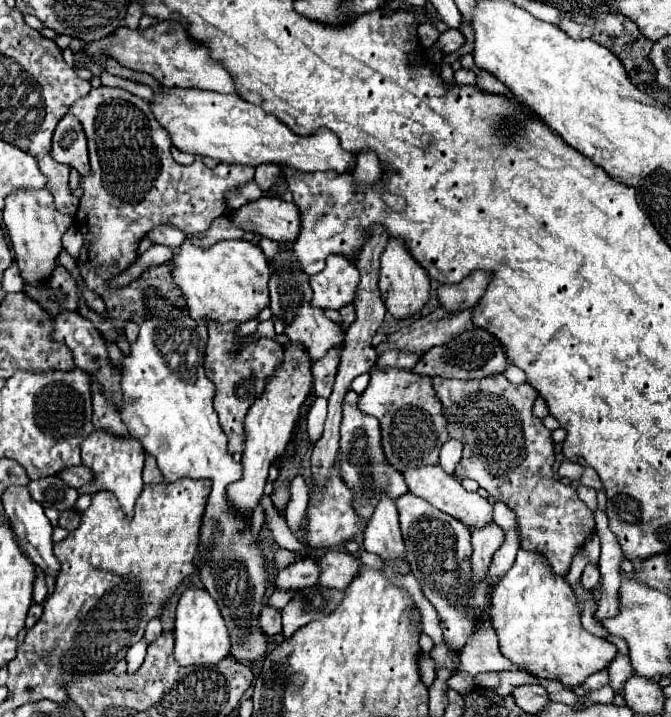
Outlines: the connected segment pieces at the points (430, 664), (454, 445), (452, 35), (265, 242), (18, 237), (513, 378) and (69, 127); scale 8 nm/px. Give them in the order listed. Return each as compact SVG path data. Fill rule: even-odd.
M421 652L421 682L429 686L433 680L435 680L435 662L429 654Z
M449 440L449 442L441 448L441 460L439 460L441 468L445 468L445 472L453 474L453 472L455 472L455 466L457 466L459 460L461 460L461 454L463 454L461 442Z
M447 30L447 32L443 32L441 38L437 40L437 46L439 46L445 54L457 52L463 44L465 44L465 36L463 36L459 30Z
M259 238L257 246L263 250L263 254L267 256L267 260L271 260L277 254L277 250L279 250L279 244L273 242L273 240L269 240L269 238Z
M43 188L43 190L15 190L13 194L9 194L5 200L3 220L11 238L15 262L19 266L23 282L39 282L49 278L55 260L61 252L61 236L71 226L71 216L57 212L51 192Z
M510 364L504 373L505 377L512 383L521 384L523 382L526 382L525 373L513 364Z
M67 114L57 124L53 134L51 156L57 162L75 168L79 176L89 174L91 168L89 168L89 156L87 156L87 138L77 118L73 118L73 114Z

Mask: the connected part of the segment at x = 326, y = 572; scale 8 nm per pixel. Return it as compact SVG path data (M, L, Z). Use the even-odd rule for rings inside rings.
M329 550L317 562L321 566L319 586L337 588L337 590L345 590L345 586L349 586L349 582L357 578L357 570L361 568L359 558L355 558L345 550Z

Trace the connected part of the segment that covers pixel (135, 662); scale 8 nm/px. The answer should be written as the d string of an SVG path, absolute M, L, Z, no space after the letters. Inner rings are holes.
M143 640L137 642L135 646L131 646L131 648L127 650L127 656L125 656L125 662L127 662L127 674L135 674L135 672L141 668L143 658L145 658L145 652L147 652L147 646L145 646Z

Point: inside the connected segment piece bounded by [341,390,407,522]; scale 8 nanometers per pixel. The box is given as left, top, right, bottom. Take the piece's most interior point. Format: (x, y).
(363, 466)

